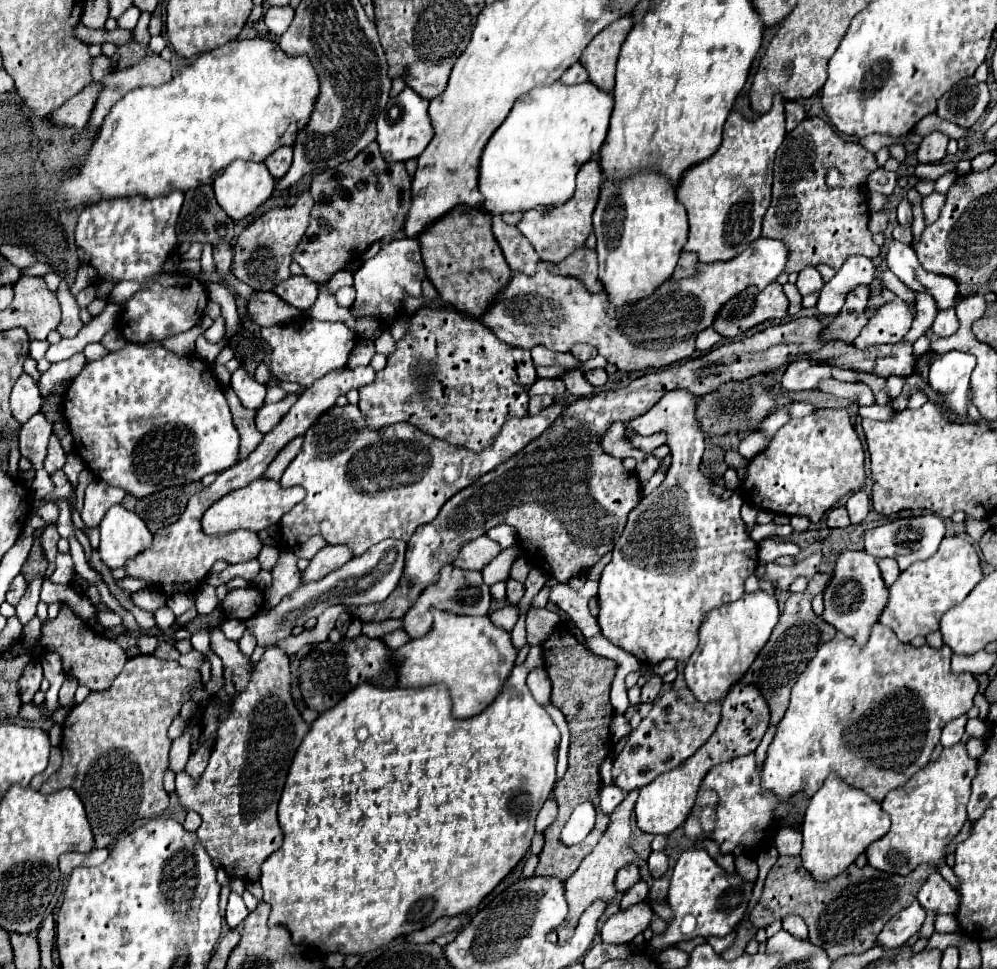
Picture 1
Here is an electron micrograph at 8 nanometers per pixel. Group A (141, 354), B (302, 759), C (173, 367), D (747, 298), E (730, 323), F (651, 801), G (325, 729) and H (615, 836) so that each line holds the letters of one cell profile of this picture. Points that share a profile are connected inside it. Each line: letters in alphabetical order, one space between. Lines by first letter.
A C
B G
D E
F
H

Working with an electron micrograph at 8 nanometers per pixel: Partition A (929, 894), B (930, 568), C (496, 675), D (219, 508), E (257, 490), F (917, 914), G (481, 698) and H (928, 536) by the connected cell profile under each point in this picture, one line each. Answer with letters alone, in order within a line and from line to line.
A
B
C G
D E
F
H

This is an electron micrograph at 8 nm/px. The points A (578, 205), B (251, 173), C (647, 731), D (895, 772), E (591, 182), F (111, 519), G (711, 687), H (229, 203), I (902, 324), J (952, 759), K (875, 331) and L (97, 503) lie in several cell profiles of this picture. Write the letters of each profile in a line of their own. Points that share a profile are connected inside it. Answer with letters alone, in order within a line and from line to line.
A E
B H
C
D
F
G
I K
J
L

